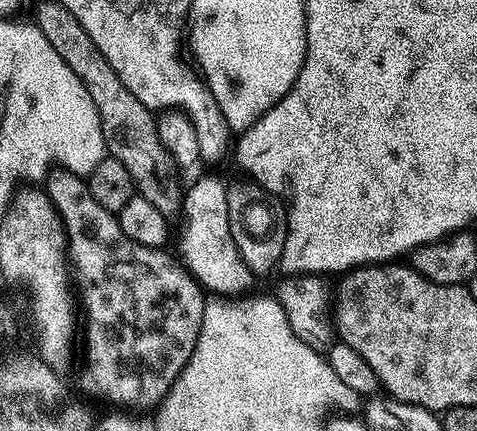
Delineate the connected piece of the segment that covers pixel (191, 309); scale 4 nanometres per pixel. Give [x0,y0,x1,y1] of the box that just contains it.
[45,170,205,413]

